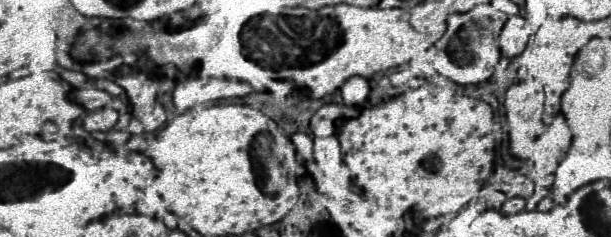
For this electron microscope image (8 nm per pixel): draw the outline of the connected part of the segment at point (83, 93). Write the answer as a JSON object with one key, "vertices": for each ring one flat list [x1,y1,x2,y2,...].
{"vertices":[[79,88,79,90,71,90,69,98,77,104,81,104,87,112,103,108,111,102,111,94,107,94,105,90,95,90,95,88]]}

